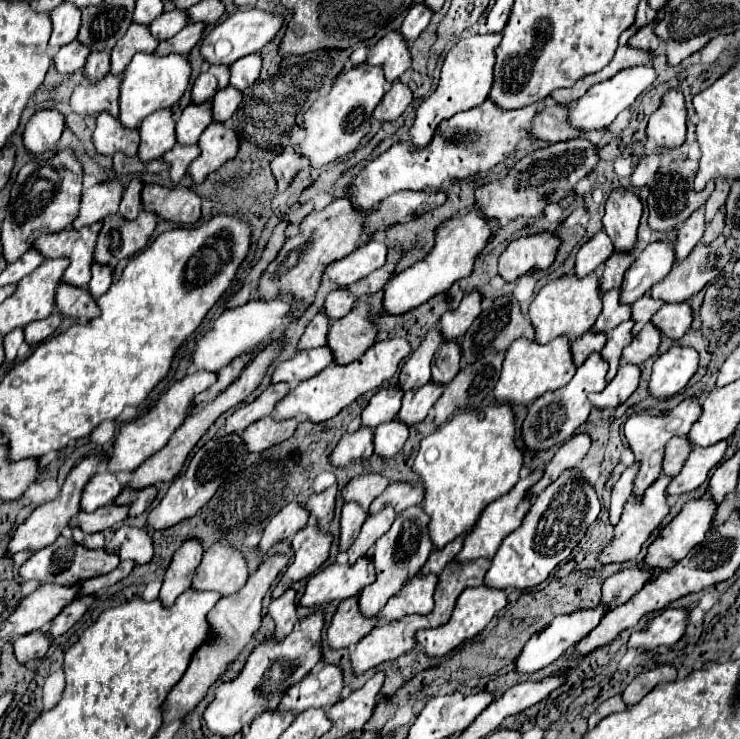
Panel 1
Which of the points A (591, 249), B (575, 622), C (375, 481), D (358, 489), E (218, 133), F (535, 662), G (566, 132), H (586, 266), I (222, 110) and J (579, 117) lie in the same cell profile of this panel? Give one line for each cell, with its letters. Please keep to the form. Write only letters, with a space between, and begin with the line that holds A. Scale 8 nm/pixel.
A H
B F
C D
E
G
I
J

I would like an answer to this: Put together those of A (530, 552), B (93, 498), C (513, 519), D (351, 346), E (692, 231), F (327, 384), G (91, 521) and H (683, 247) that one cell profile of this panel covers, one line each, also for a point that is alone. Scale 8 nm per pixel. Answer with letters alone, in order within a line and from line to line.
A
B
C
D
E H
F
G

